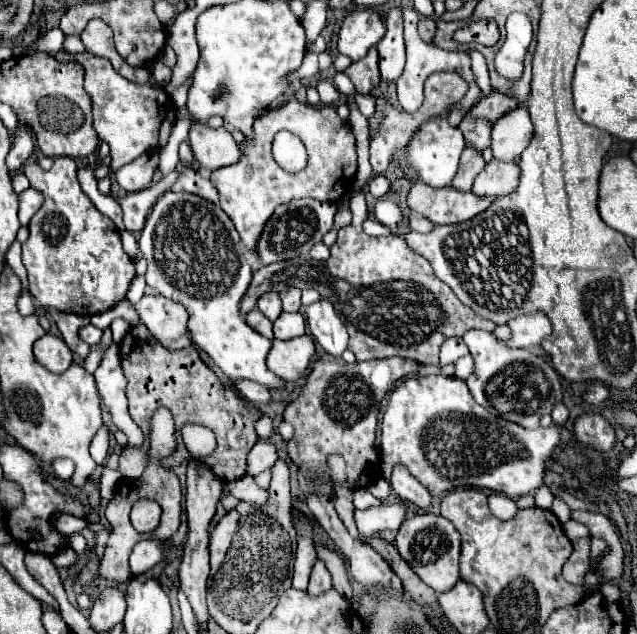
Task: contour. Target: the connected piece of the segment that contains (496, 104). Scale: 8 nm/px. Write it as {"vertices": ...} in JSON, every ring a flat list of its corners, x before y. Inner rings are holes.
{"vertices":[[491,89,491,93,481,97,481,101,467,113,467,117,485,117,489,123,493,123,497,117,501,117,509,109,515,109,517,103,519,101,513,95]]}

